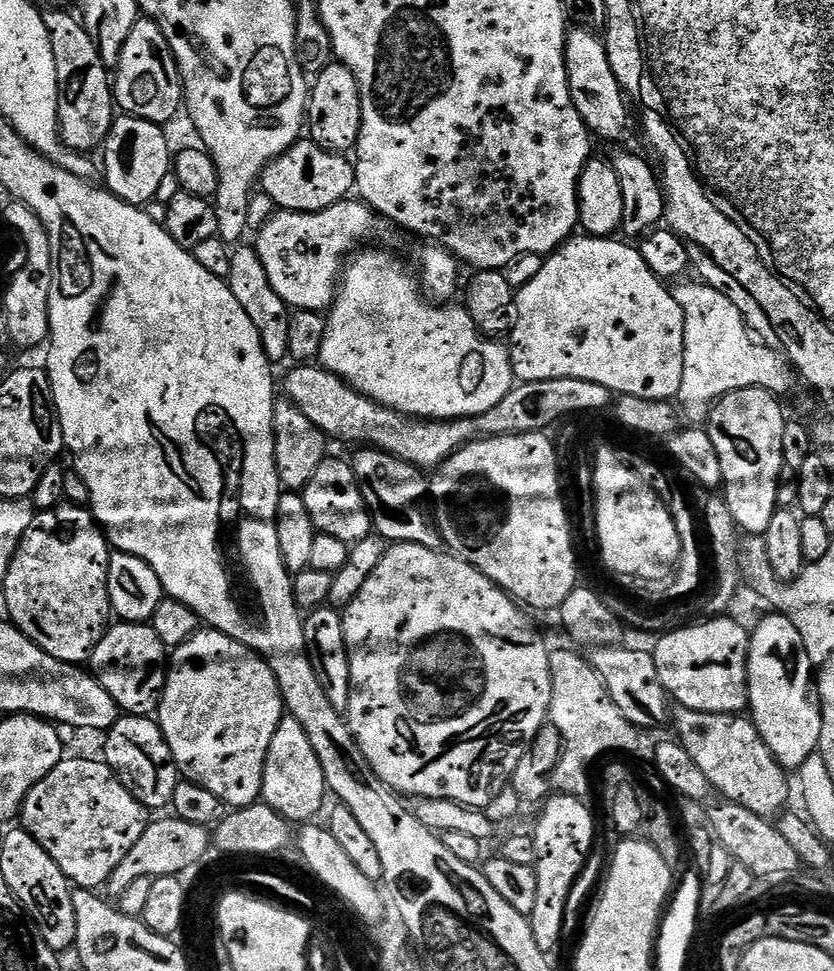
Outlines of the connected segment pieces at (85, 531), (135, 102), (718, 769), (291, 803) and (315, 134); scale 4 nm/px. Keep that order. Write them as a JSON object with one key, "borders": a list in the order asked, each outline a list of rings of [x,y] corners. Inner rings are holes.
{"borders":[[[[65,502],[41,511],[35,517],[32,528],[24,535],[2,585],[11,623],[21,628],[38,647],[46,650],[46,654],[67,664],[87,665],[114,616],[108,593],[109,559],[108,537],[87,507]]],[[[147,18],[137,20],[130,38],[122,46],[122,54],[114,69],[114,104],[125,116],[142,118],[161,126],[168,123],[182,112],[184,83],[180,77],[180,68],[166,42],[166,34],[158,22]]],[[[677,707],[670,716],[671,723],[676,723],[675,739],[684,747],[686,754],[694,758],[698,770],[706,774],[713,789],[717,793],[721,792],[725,801],[746,806],[754,814],[765,818],[772,818],[785,807],[788,800],[788,776],[789,773],[774,758],[774,754],[762,742],[751,719],[744,714],[714,714],[713,712],[703,712],[702,710],[690,710],[689,708]]],[[[285,714],[278,722],[278,730],[274,730],[274,738],[270,738],[270,750],[266,754],[263,803],[289,822],[312,822],[317,819],[316,815],[320,811],[325,811],[324,796],[328,795],[322,762],[318,762],[318,754],[314,754],[314,746],[310,746],[306,730],[298,726],[294,717]]],[[[331,62],[314,76],[308,93],[306,132],[328,152],[348,154],[353,151],[362,130],[362,98],[354,74],[345,64]]]]}

